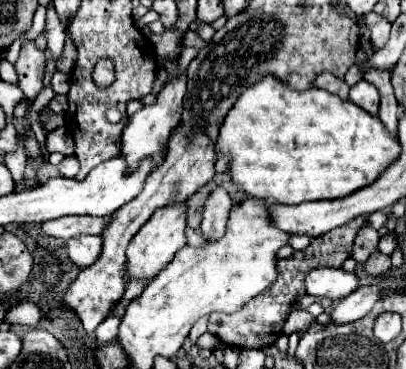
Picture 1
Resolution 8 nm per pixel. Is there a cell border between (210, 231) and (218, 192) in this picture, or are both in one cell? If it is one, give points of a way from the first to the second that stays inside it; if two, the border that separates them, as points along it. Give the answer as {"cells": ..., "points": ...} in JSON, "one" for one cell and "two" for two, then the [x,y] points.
{"cells":"one","points":[[208,226]]}

